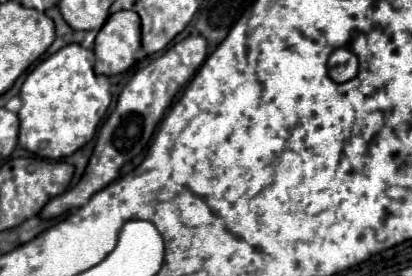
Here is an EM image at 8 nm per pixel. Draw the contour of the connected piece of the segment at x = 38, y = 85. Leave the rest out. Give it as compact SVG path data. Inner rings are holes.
M68 44L62 50L58 50L56 54L52 54L50 58L46 58L44 62L40 62L24 80L22 88L20 88L20 100L22 100L22 108L18 110L18 118L20 118L20 134L18 134L18 144L22 148L26 148L28 152L40 156L40 158L50 158L50 160L58 160L58 158L66 158L70 154L74 154L78 148L82 148L86 142L90 142L96 134L96 128L102 120L102 116L106 114L108 106L110 106L110 84L106 80L106 76L96 76L94 70L94 52L82 48L80 44Z

